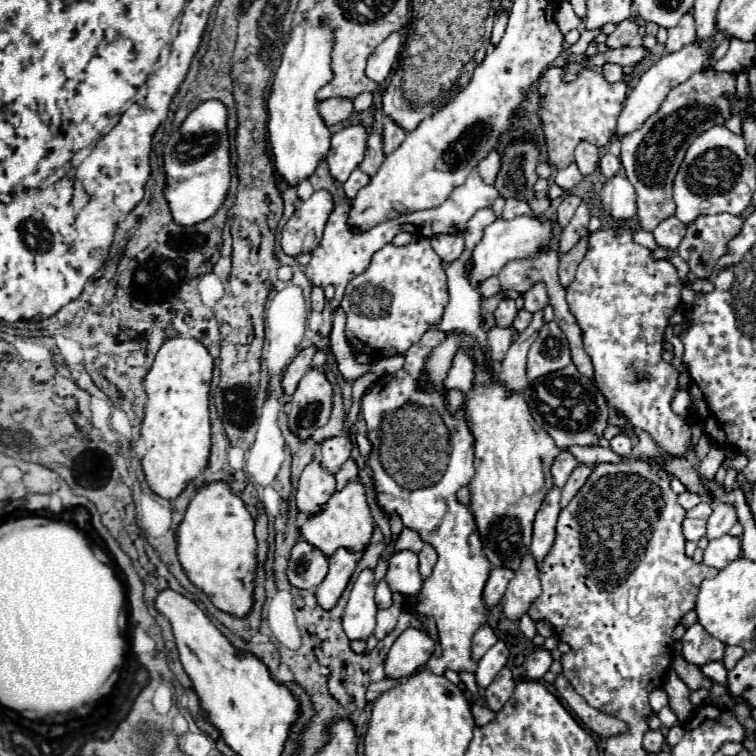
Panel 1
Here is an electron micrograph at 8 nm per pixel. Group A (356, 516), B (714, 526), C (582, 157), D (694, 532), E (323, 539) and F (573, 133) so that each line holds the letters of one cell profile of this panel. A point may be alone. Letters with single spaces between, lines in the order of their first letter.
A E
B
C
D
F

